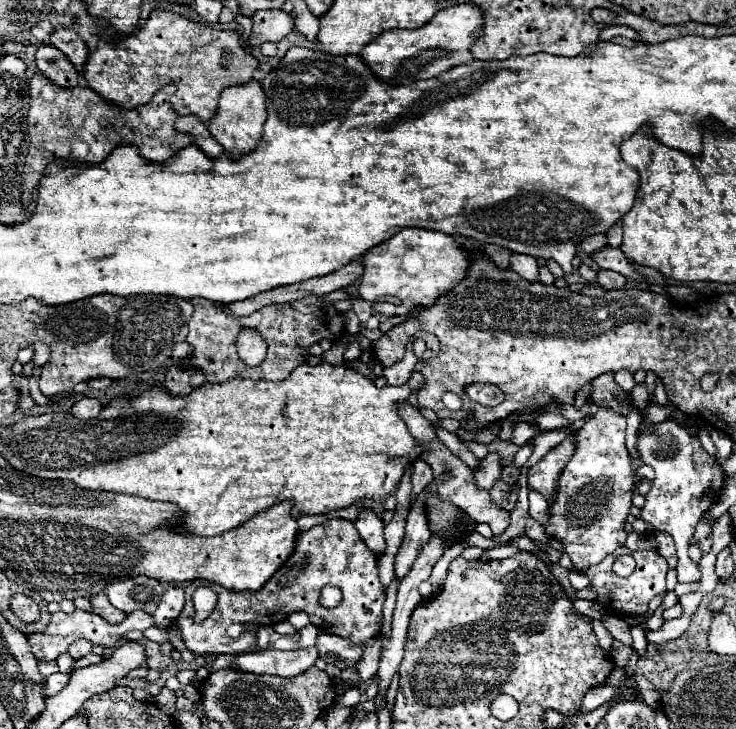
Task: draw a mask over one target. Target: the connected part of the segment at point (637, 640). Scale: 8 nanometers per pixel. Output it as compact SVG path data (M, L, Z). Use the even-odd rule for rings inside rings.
M640 625L631 626L630 632L633 638L632 647L642 656L647 647L645 632Z

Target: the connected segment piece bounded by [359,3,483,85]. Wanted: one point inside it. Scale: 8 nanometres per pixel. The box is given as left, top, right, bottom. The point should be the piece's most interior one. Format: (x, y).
(401, 57)

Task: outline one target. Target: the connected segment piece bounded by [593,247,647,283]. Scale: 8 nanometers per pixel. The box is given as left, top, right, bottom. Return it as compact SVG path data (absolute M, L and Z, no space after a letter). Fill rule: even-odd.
M603 247L601 251L597 251L595 253L595 263L601 267L601 269L609 269L609 271L617 271L617 273L621 273L623 277L627 277L627 279L631 279L631 281L639 281L639 283L643 283L643 281L647 281L639 271L635 271L633 269L633 265L629 265L627 263L627 259L625 259L625 255L621 253L621 249L613 249L613 247Z

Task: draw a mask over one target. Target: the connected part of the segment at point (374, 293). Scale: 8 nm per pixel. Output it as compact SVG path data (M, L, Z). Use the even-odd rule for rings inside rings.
M413 227L413 229L399 231L395 237L387 239L385 243L377 245L367 255L363 255L363 265L365 265L365 271L363 271L363 277L359 279L359 295L373 305L373 311L391 317L391 315L407 315L415 307L435 305L435 301L443 293L449 293L451 289L455 289L459 281L463 281L463 277L467 275L467 265L471 265L471 261L467 261L467 253L463 253L463 245L455 237L445 235L441 231ZM391 297L397 297L401 303L399 305L389 303L387 299Z

